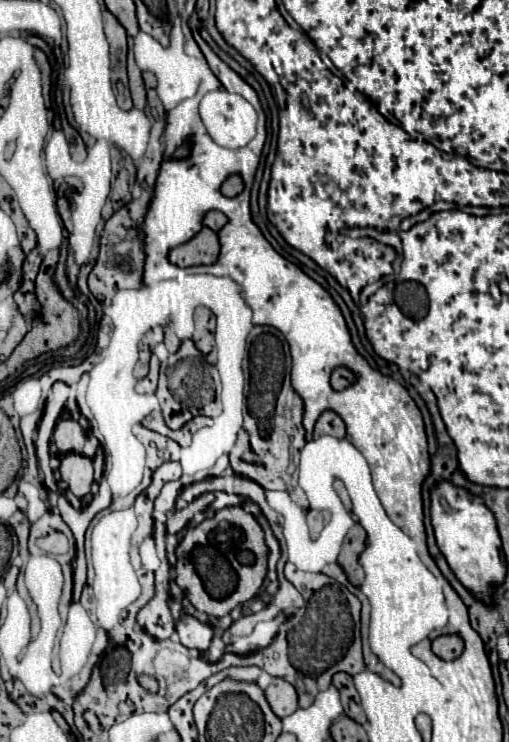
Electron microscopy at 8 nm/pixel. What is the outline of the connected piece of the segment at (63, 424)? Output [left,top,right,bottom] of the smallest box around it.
[54,418,86,454]

